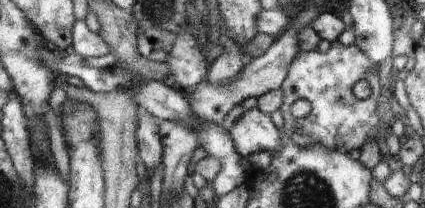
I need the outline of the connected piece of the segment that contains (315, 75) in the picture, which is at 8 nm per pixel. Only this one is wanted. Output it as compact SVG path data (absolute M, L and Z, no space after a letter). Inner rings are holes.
M339 40L330 45L326 53L315 50L302 52L290 65L288 76L282 85L285 101L279 108L284 118L283 135L297 147L310 145L326 147L342 154L357 155L368 142L376 140L380 133L378 99L380 99L380 79L375 64L354 44L344 46ZM366 79L372 95L366 100L357 99L353 93L356 82ZM305 100L310 103L311 113L304 118L295 119L290 114L294 101Z

